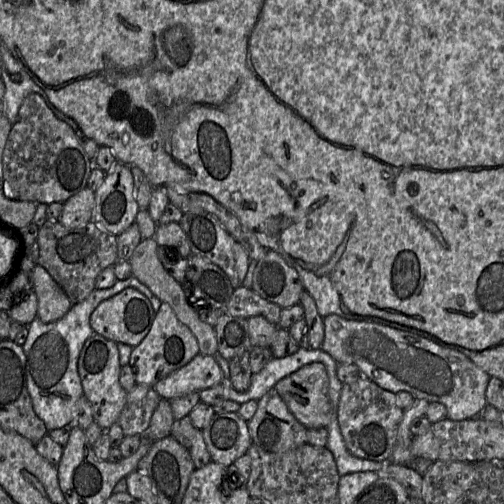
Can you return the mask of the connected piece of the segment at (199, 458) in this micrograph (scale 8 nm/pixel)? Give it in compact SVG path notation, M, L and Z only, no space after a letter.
M189 416L174 420L171 436L188 450L196 469L211 462L202 431L193 426Z

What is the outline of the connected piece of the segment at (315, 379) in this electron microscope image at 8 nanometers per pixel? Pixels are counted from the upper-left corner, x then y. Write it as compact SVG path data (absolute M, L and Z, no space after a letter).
M313 362L279 380L274 386L290 412L306 428L327 428L332 417L329 399L329 379L323 363Z

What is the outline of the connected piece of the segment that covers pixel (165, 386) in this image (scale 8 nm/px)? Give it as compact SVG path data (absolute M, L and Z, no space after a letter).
M198 353L186 365L155 383L153 389L160 398L171 400L221 382L223 373L215 357Z

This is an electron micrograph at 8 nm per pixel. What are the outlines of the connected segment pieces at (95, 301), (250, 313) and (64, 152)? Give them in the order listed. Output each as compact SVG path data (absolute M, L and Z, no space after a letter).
M134 276L117 280L110 288L94 289L84 300L75 303L59 320L45 323L36 317L29 325L29 333L22 345L25 354L25 372L29 395L37 416L45 423L48 431L73 425L76 420L76 404L83 396L77 363L85 341L94 333L90 326L93 310L103 301L125 288L135 288L150 301L154 312L161 301Z
M240 286L234 289L224 312L234 317L251 318L262 316L270 323L277 325L282 308L271 303L250 288Z
M30 93L19 108L3 150L2 196L10 200L29 201L35 204L64 203L87 186L93 163L94 160L87 156L79 144L73 129L52 113L39 94Z

